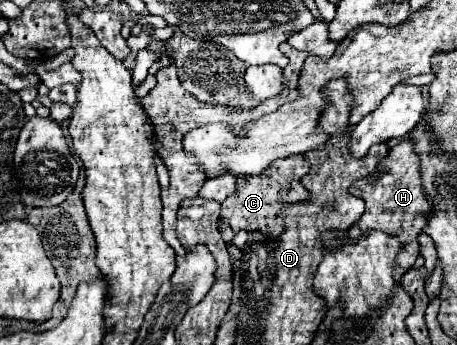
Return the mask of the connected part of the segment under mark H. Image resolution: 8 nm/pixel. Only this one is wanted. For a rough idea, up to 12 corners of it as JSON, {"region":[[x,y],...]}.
{"region":[[412,139],[388,151],[378,183],[356,181],[366,211],[350,227],[398,235],[398,271],[420,255],[432,203]]}

